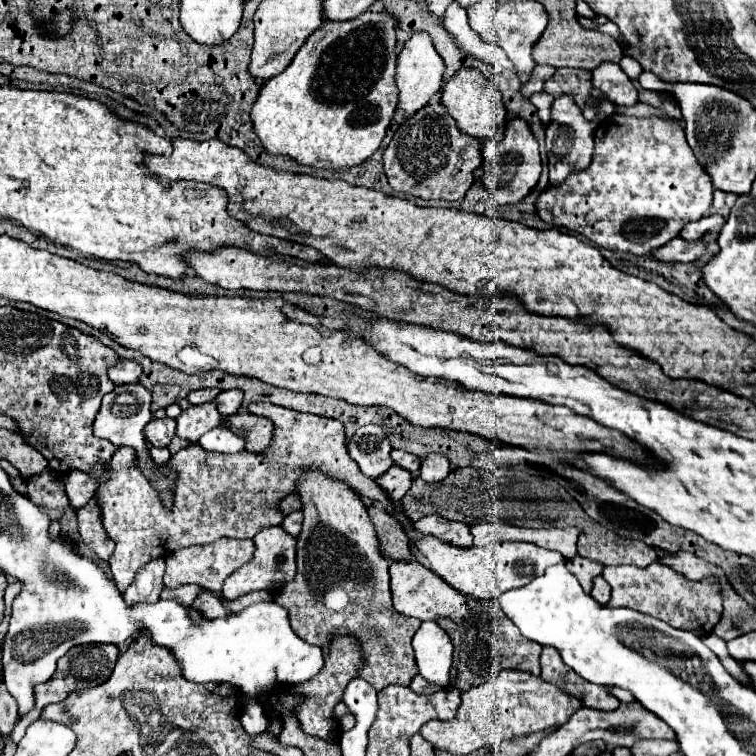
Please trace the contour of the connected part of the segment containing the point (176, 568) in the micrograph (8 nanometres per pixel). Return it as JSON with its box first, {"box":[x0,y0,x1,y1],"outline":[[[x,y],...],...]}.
{"box":[165,539,255,593],"outline":[[[219,539],[215,543],[209,545],[193,545],[187,549],[179,549],[171,555],[165,557],[167,561],[167,569],[165,569],[165,587],[175,589],[179,585],[187,585],[187,583],[195,583],[195,585],[203,585],[205,589],[211,589],[215,593],[221,591],[223,581],[237,571],[241,565],[245,565],[247,561],[253,559],[253,551],[255,551],[255,543],[251,539]]]}

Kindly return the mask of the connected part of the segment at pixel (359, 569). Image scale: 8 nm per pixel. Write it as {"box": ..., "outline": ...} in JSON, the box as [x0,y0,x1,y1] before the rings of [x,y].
{"box":[273,469,421,691],"outline":[[[305,469],[293,493],[299,497],[303,513],[303,529],[297,537],[297,575],[291,583],[273,595],[273,599],[289,611],[291,629],[303,641],[319,647],[327,647],[333,635],[355,635],[365,653],[365,667],[359,673],[361,679],[371,683],[377,691],[387,685],[409,685],[411,679],[419,673],[411,639],[421,621],[399,615],[393,609],[389,589],[389,561],[383,559],[377,549],[375,529],[359,495],[351,491],[347,483],[325,475],[321,469]]]}

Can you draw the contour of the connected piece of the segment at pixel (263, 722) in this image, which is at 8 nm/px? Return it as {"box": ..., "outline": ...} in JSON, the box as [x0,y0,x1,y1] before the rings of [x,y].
{"box":[239,699,267,735],"outline":[[[249,699],[243,709],[241,709],[241,715],[239,715],[239,721],[243,723],[243,729],[249,733],[249,735],[255,735],[257,731],[265,731],[267,729],[267,717],[261,709],[261,705],[255,701],[255,699]]]}

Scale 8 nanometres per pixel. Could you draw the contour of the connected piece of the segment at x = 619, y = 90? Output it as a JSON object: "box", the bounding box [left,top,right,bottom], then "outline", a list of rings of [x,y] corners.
{"box":[593,63,639,105],"outline":[[[601,63],[593,69],[593,87],[599,87],[617,105],[635,105],[639,101],[637,87],[617,63]]]}

